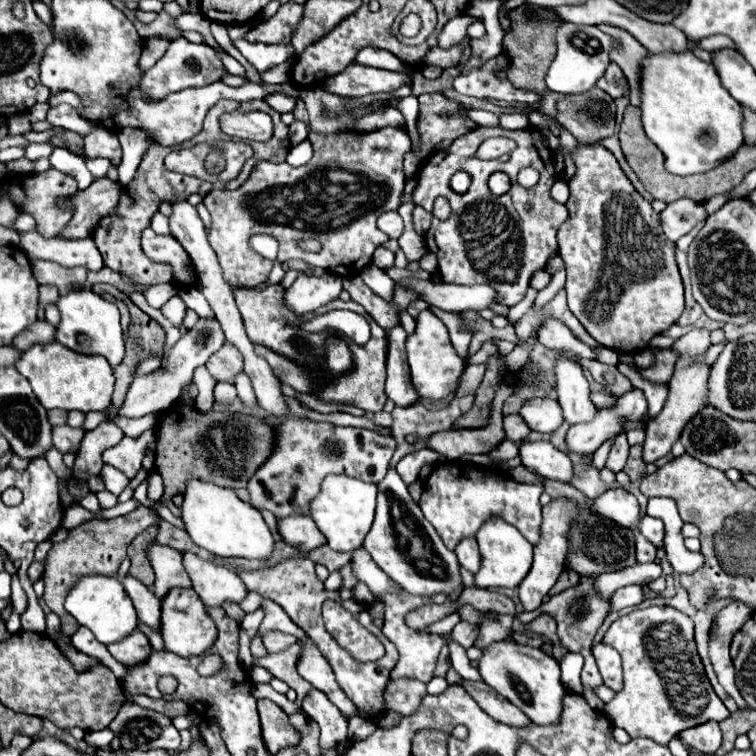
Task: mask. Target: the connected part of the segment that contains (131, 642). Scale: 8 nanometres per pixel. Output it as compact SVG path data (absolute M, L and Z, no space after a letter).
M141 630L131 632L131 636L125 636L123 640L115 642L115 644L109 644L107 650L111 652L111 656L117 662L121 662L125 666L133 666L133 664L145 662L147 656L153 652L147 636Z

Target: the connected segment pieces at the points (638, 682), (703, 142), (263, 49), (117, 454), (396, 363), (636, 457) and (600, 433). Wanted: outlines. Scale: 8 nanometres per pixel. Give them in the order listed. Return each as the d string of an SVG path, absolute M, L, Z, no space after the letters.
M669 606L633 610L631 614L619 618L609 626L603 642L613 646L623 660L623 690L617 692L611 702L605 704L604 716L611 720L613 726L623 728L631 738L651 738L659 744L669 744L669 740L677 736L681 730L705 724L709 720L721 722L729 716L729 710L713 692L705 676L693 640L693 622L683 612Z
M687 50L679 54L671 52L647 54L647 60L643 62L643 80L639 82L639 88L641 88L641 120L645 134L665 154L665 168L671 174L689 176L697 172L709 172L717 168L721 162L729 160L743 144L741 104L735 102L731 94L721 86L715 68L709 62L699 60L693 52Z
M239 38L233 42L233 46L257 68L257 72L271 70L295 56L293 44L249 44L247 40Z
M147 430L141 438L123 438L117 446L103 452L103 462L121 470L127 478L133 478L141 470L141 460L147 450L147 444L155 440L155 432Z
M395 326L387 334L389 334L389 354L387 354L385 394L395 402L395 406L407 408L419 400L419 394L415 392L409 376L409 364L405 352L407 334L403 326Z
M631 446L629 458L627 458L627 464L625 464L623 472L625 472L631 480L641 480L641 478L643 478L645 462L643 462L643 458L641 458L641 446Z
M633 388L607 408L597 408L593 422L575 424L567 432L567 446L575 454L595 452L603 442L613 438L623 430L623 422L645 422L647 420L647 400L641 390Z

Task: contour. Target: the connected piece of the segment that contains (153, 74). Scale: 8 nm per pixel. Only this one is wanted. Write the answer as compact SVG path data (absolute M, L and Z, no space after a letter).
M175 38L171 42L171 46L167 48L167 52L163 54L163 58L143 74L141 84L143 84L143 90L147 92L147 96L151 96L151 100L161 100L171 92L219 82L225 74L227 74L227 70L223 66L219 54L213 48L209 48L207 44L191 44L185 38Z

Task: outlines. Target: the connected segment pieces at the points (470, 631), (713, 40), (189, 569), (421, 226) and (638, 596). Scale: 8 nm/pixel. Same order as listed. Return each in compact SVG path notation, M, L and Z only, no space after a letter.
M459 622L459 624L453 628L451 638L455 638L457 642L461 642L463 646L467 646L467 648L469 648L469 646L473 646L473 642L475 642L477 634L479 634L477 626L467 624L467 622Z
M709 36L709 38L703 38L699 42L699 46L707 52L713 52L713 50L719 50L719 48L735 48L735 42L727 36Z
M183 552L183 566L193 582L193 590L207 606L221 606L225 600L239 602L247 594L241 578L221 564L203 560L193 552Z
M415 206L415 210L413 210L413 228L415 228L415 232L423 236L429 230L429 226L431 226L431 214L427 210Z
M625 586L625 588L619 588L613 596L611 596L611 610L621 610L621 608L627 608L627 606L637 606L645 600L645 594L643 594L643 586Z

